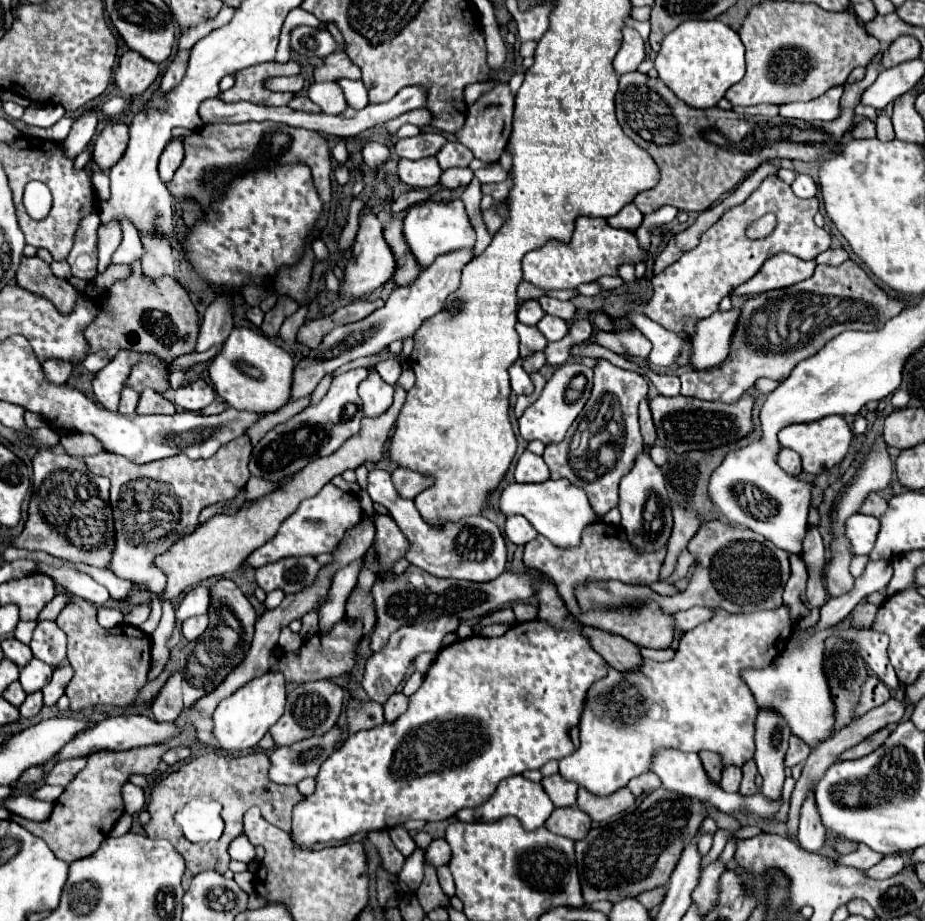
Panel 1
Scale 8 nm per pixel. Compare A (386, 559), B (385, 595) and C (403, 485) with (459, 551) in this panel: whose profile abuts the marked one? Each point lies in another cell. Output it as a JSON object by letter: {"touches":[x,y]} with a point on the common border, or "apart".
{"A":{"touches":[401,532]},"B":{"touches":[454,578]},"C":{"touches":[397,489]}}

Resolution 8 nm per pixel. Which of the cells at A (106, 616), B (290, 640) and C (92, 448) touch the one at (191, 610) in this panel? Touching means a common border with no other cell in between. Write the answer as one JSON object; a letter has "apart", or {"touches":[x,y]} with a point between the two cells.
{"A":"apart","B":"apart","C":"apart"}

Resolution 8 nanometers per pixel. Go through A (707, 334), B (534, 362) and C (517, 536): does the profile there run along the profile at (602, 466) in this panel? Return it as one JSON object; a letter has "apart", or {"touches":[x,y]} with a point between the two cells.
{"A":"apart","B":"apart","C":"apart"}

